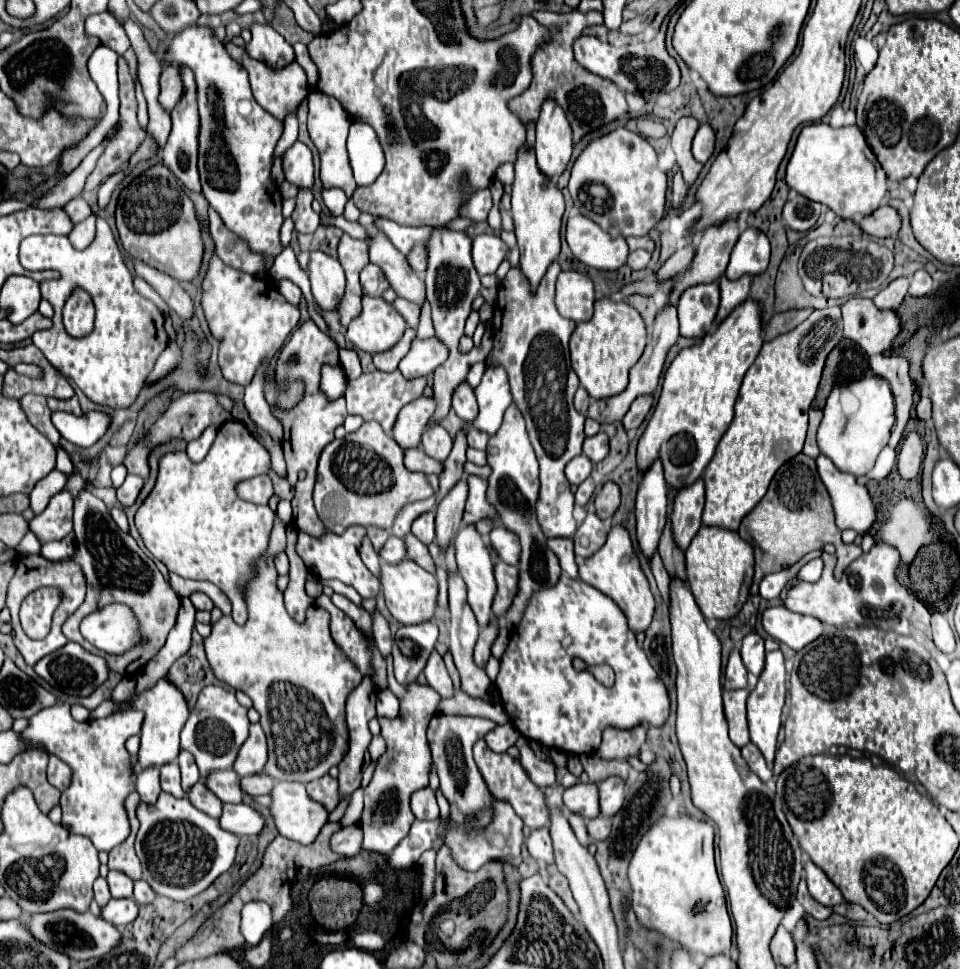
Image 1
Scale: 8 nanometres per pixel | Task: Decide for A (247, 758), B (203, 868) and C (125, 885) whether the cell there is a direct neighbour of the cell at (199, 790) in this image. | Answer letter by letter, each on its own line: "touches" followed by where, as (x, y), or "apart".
A: apart
B: touches (199, 809)
C: apart

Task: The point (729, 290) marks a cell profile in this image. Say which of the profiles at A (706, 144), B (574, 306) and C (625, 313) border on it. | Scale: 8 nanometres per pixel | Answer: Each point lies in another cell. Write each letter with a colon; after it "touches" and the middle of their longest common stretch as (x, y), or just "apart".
A: apart
B: apart
C: apart

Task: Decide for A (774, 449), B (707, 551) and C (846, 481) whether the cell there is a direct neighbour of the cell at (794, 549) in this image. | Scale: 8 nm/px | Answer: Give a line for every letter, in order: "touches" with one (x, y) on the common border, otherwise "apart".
A: touches (767, 488)
B: touches (750, 545)
C: touches (828, 494)

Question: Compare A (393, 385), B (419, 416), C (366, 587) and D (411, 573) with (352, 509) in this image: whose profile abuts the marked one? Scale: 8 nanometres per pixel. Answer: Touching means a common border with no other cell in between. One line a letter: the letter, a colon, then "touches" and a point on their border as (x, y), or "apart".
A: touches (379, 425)
B: touches (396, 441)
C: touches (344, 529)
D: apart

